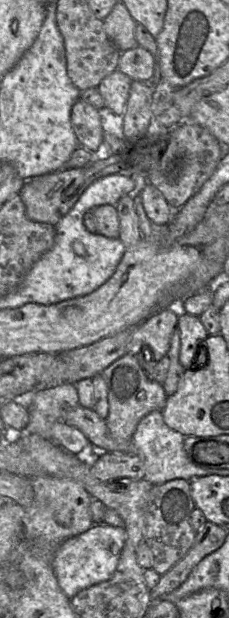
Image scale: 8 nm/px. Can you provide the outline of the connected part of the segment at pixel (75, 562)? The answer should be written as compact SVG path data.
M93 524L86 532L62 542L54 556L53 570L66 596L71 599L81 590L109 580L116 570L125 540L124 527Z

